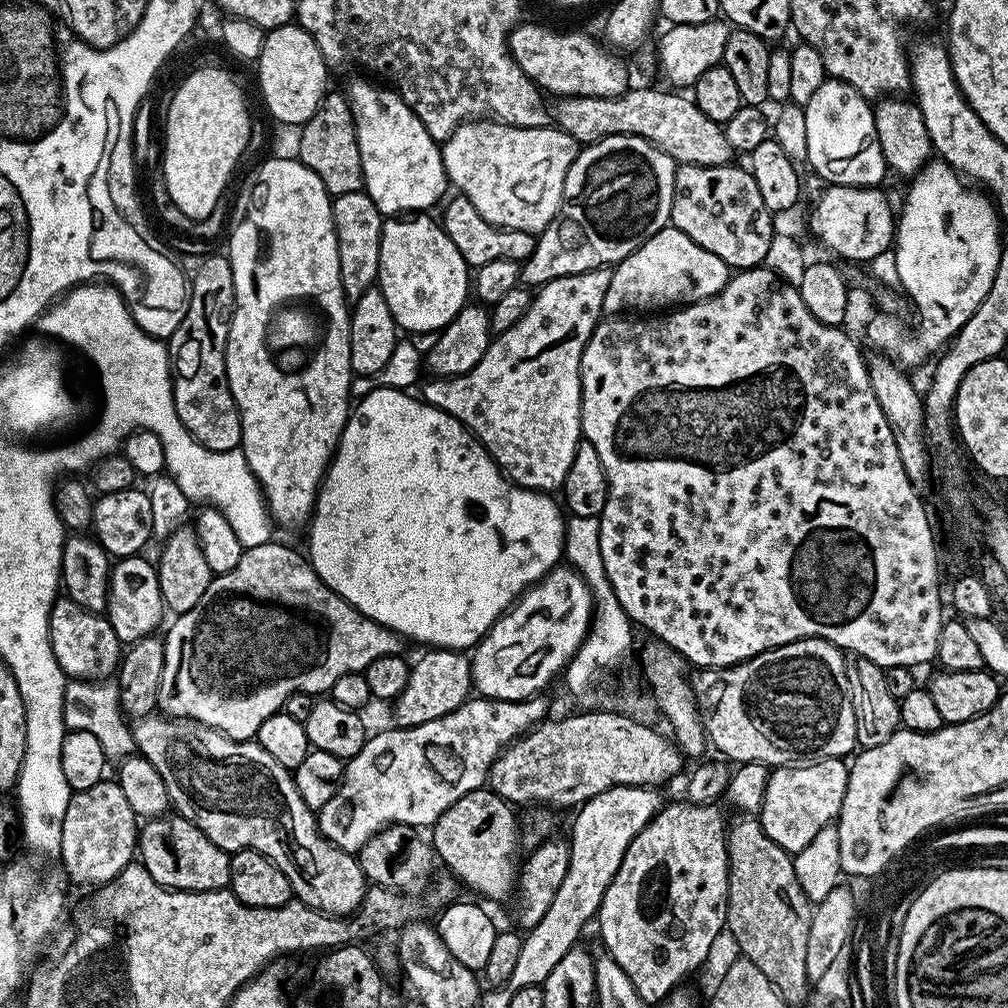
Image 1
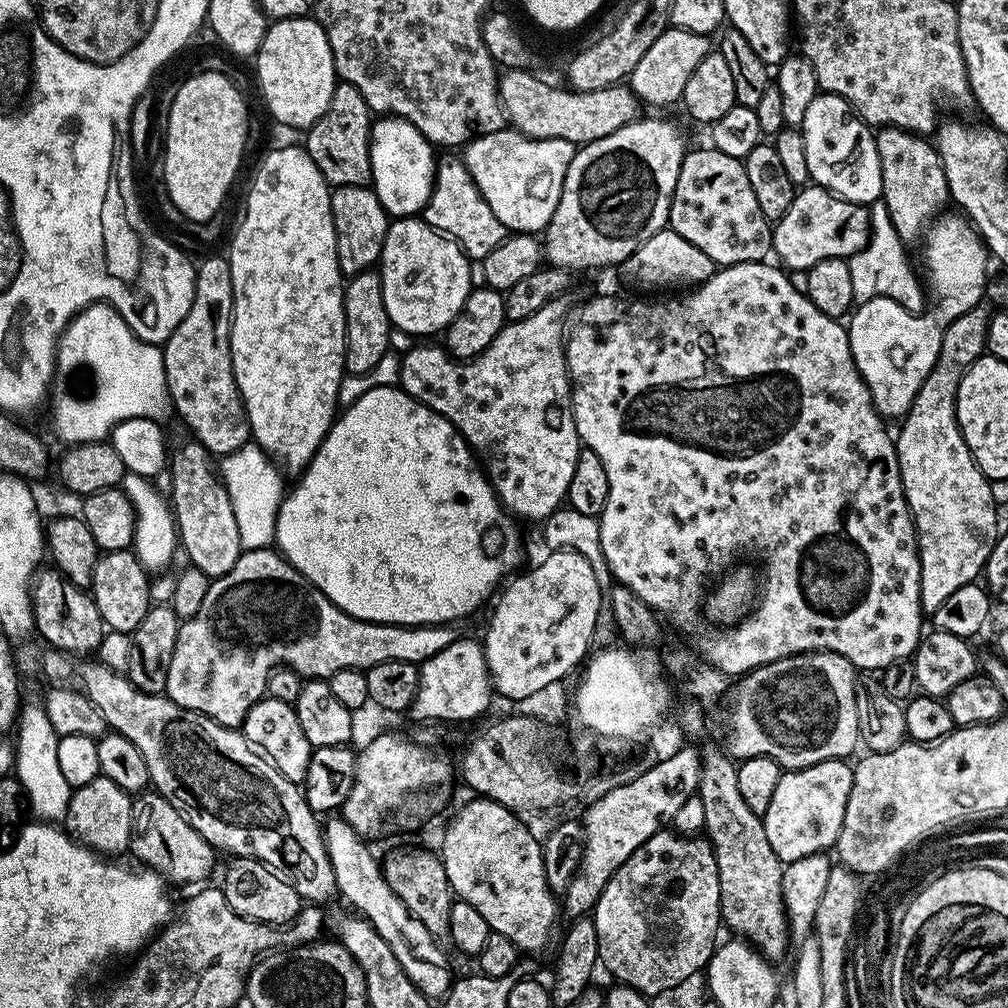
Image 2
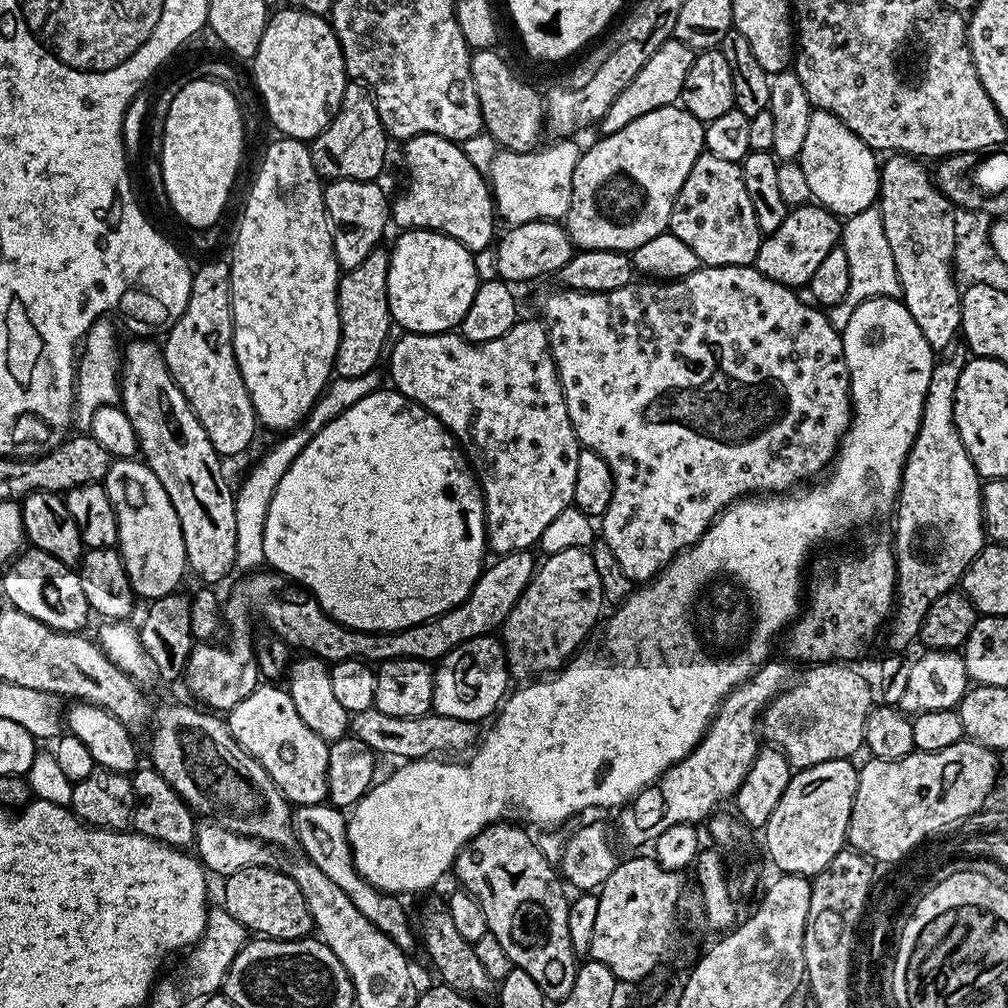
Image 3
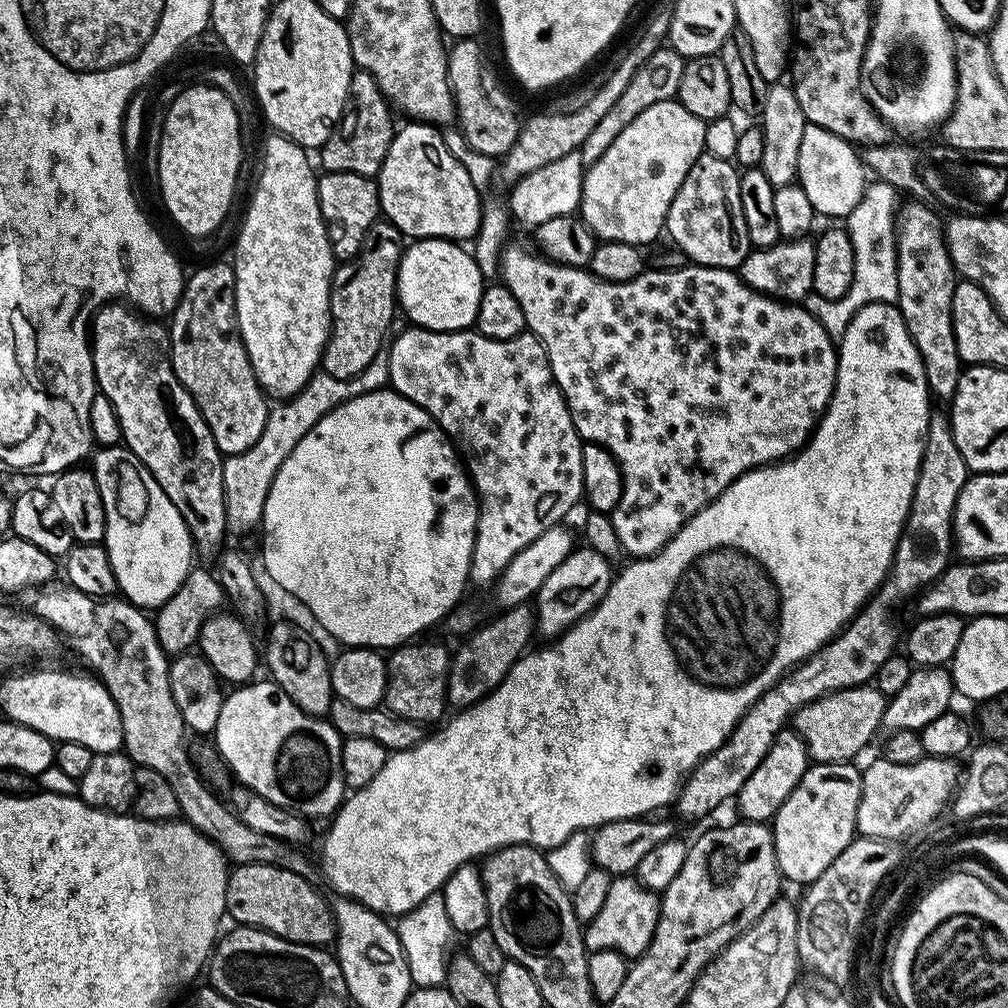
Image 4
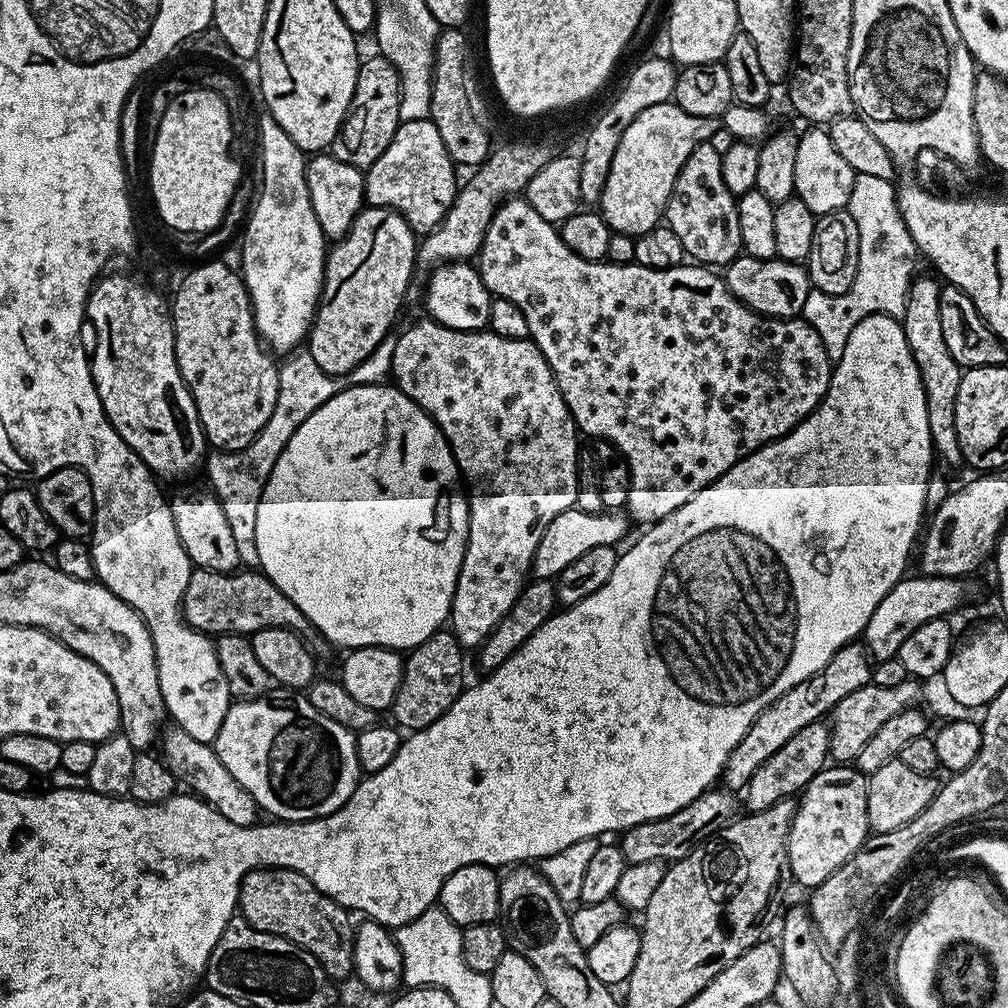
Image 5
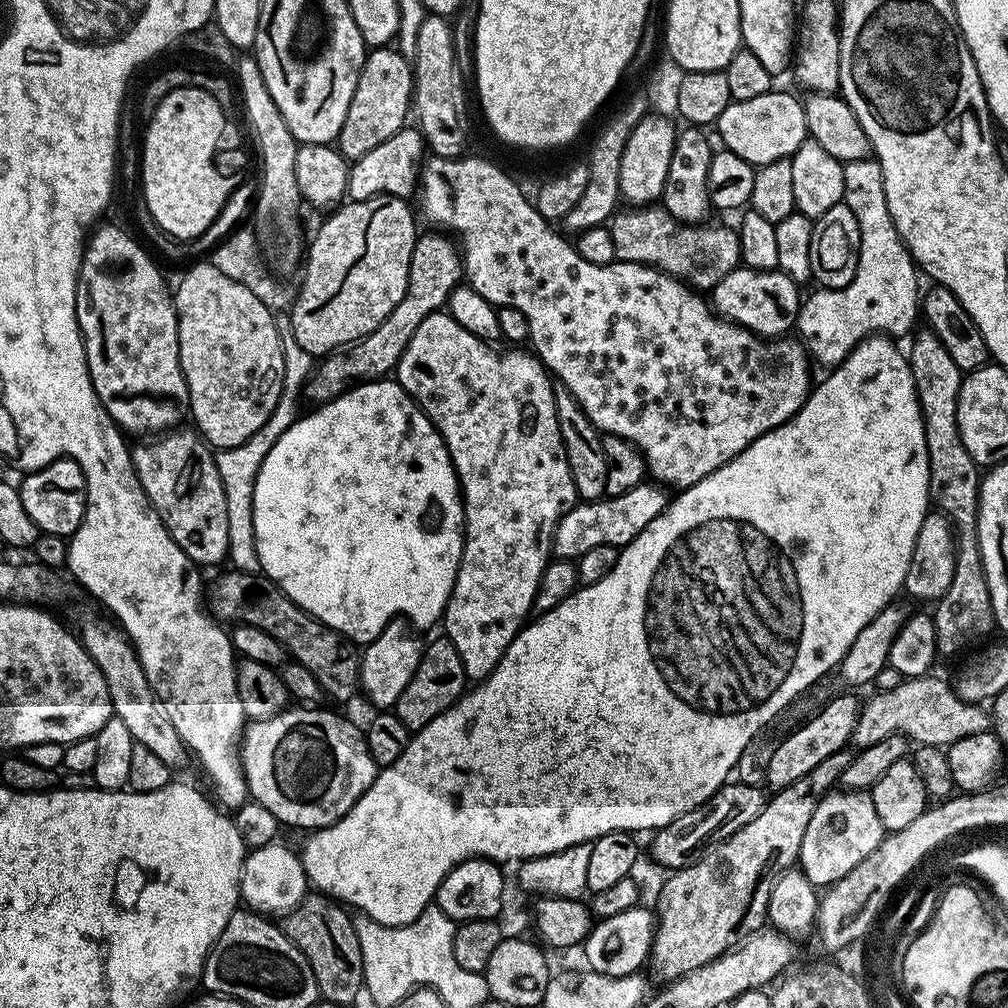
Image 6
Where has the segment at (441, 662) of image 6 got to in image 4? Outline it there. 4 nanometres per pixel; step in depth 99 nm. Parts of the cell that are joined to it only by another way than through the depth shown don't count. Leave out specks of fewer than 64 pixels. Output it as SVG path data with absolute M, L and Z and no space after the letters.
M428 638L405 642L387 653L388 681L383 707L395 716L401 716L421 726L429 726L428 724L435 725L443 721L444 708L449 707L448 675L452 669L453 653L450 648L448 652L447 646L436 640L424 639Z

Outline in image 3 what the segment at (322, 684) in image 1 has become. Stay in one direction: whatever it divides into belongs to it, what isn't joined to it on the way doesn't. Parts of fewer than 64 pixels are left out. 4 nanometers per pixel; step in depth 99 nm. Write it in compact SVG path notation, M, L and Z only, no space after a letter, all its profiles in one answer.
M528 550L503 553L499 558L496 558L493 564L491 561L481 571L480 577L476 579L475 586L470 590L470 594L466 594L466 598L461 604L446 610L441 616L434 617L433 620L425 620L423 624L415 624L409 628L400 628L396 632L359 632L356 628L347 628L345 624L339 624L336 619L328 615L324 611L324 607L319 604L316 597L307 588L289 580L287 576L281 576L275 570L253 571L251 574L245 575L243 577L244 581L233 590L228 604L226 600L226 628L232 631L228 636L228 645L223 648L222 645L216 644L217 642L197 643L188 655L188 665L184 667L182 677L183 683L188 683L188 688L192 691L194 699L201 700L201 702L196 702L203 705L205 709L215 710L220 714L231 712L234 706L238 706L238 702L242 702L242 698L246 698L257 688L262 677L260 671L256 668L254 631L252 632L252 624L248 621L248 615L251 614L252 608L261 608L264 612L272 612L272 616L276 621L273 622L271 631L279 636L285 644L293 649L304 648L300 650L319 656L325 662L335 662L337 660L379 662L390 658L418 658L429 662L439 662L444 659L446 654L450 654L450 650L470 642L470 638L491 636L497 630L503 629L510 610L514 610L518 598L522 598L522 590L526 590L526 586L536 573L538 560L535 560L531 556L532 554Z

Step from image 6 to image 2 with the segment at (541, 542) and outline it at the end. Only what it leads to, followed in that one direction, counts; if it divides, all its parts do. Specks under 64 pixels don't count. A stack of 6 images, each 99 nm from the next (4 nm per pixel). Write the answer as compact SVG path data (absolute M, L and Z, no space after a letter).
M567 299L551 300L546 302L546 306L542 306L542 310L538 310L534 314L530 314L530 318L522 318L521 320L513 320L505 323L504 329L497 334L494 342L490 342L490 346L486 346L486 350L482 350L482 354L472 357L470 360L459 361L448 355L448 349L439 343L428 344L432 342L420 342L417 348L412 348L400 360L400 380L399 387L404 389L406 394L410 394L418 402L422 402L430 410L434 410L438 414L442 414L442 418L446 418L451 424L462 434L464 441L468 443L469 448L478 457L479 463L482 465L485 476L491 482L492 488L496 491L497 498L501 504L513 517L521 516L524 520L539 520L544 522L549 515L561 507L565 503L568 487L570 486L570 478L574 475L574 462L578 462L578 454L582 447L580 436L576 433L576 423L574 422L574 414L572 413L572 381L568 378L568 363L564 357L564 345L566 343L566 321L570 316L570 308L568 312Z

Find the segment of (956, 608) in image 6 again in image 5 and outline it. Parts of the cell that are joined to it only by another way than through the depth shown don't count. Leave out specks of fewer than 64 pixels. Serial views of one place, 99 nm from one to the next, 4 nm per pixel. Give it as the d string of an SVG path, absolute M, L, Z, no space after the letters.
M917 275L911 282L905 314L902 319L906 342L910 346L910 354L914 354L914 362L918 366L918 374L924 391L926 402L926 422L930 422L930 438L932 450L948 464L964 464L962 446L958 442L958 426L954 422L954 406L958 402L958 386L962 369L946 347L946 337L942 335L942 321L938 315L941 281L935 275Z

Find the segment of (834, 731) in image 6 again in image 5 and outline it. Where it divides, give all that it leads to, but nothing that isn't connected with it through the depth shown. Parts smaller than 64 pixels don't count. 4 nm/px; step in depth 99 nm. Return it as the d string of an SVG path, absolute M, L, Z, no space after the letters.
M817 722L810 726L802 726L786 746L782 746L775 754L770 754L758 770L754 770L754 778L750 778L747 788L743 789L742 800L748 803L748 812L761 812L774 802L782 802L803 792L805 786L820 773L830 760L830 728L827 723Z

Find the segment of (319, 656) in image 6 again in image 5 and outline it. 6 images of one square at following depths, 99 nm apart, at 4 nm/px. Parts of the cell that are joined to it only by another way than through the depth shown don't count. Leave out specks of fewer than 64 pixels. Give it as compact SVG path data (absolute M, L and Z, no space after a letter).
M193 567L190 582L186 582L186 594L182 605L184 623L205 634L233 632L248 636L263 628L288 628L297 636L307 637L310 625L307 618L274 586L259 570L215 572L209 568Z

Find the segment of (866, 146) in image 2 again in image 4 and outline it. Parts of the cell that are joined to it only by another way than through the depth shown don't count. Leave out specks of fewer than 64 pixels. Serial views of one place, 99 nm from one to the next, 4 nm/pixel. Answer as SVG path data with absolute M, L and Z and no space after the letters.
M805 123L802 134L802 147L798 149L798 170L796 175L800 189L810 198L814 210L821 216L840 216L846 218L851 214L863 197L866 187L866 169L861 153L849 141L838 134L830 134L830 130L822 130L822 126Z

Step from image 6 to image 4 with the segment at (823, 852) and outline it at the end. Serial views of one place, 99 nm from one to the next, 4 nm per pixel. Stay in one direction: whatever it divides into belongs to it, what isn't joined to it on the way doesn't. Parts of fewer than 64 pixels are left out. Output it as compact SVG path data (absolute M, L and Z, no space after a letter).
M852 762L843 764L813 763L802 774L802 782L794 786L790 798L782 802L770 821L774 838L774 854L785 881L793 880L799 886L813 884L846 850L846 846L857 835L856 815L862 794L862 772Z

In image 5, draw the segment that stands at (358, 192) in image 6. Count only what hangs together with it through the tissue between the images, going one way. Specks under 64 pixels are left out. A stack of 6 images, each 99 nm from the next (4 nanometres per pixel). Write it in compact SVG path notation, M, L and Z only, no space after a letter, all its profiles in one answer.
M431 119L419 120L418 122L401 122L398 126L398 130L394 134L394 138L390 142L390 146L386 146L386 150L382 150L382 158L378 158L378 162L374 162L364 172L364 194L367 203L371 205L371 207L392 208L398 214L402 214L402 218L406 218L406 222L411 226L413 232L417 234L427 234L434 231L434 229L444 221L452 203L456 201L456 193L458 191L456 172L458 172L457 165L453 164L450 154L446 150L446 146L442 142L442 134L438 134L438 126L434 126Z

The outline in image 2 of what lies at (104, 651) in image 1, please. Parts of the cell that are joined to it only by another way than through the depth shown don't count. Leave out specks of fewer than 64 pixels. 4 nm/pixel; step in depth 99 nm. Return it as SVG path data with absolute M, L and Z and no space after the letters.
M44 566L37 571L32 585L32 613L36 619L35 631L45 640L49 649L67 652L73 658L84 658L104 640L106 625L98 606L85 589L74 586L55 567Z

